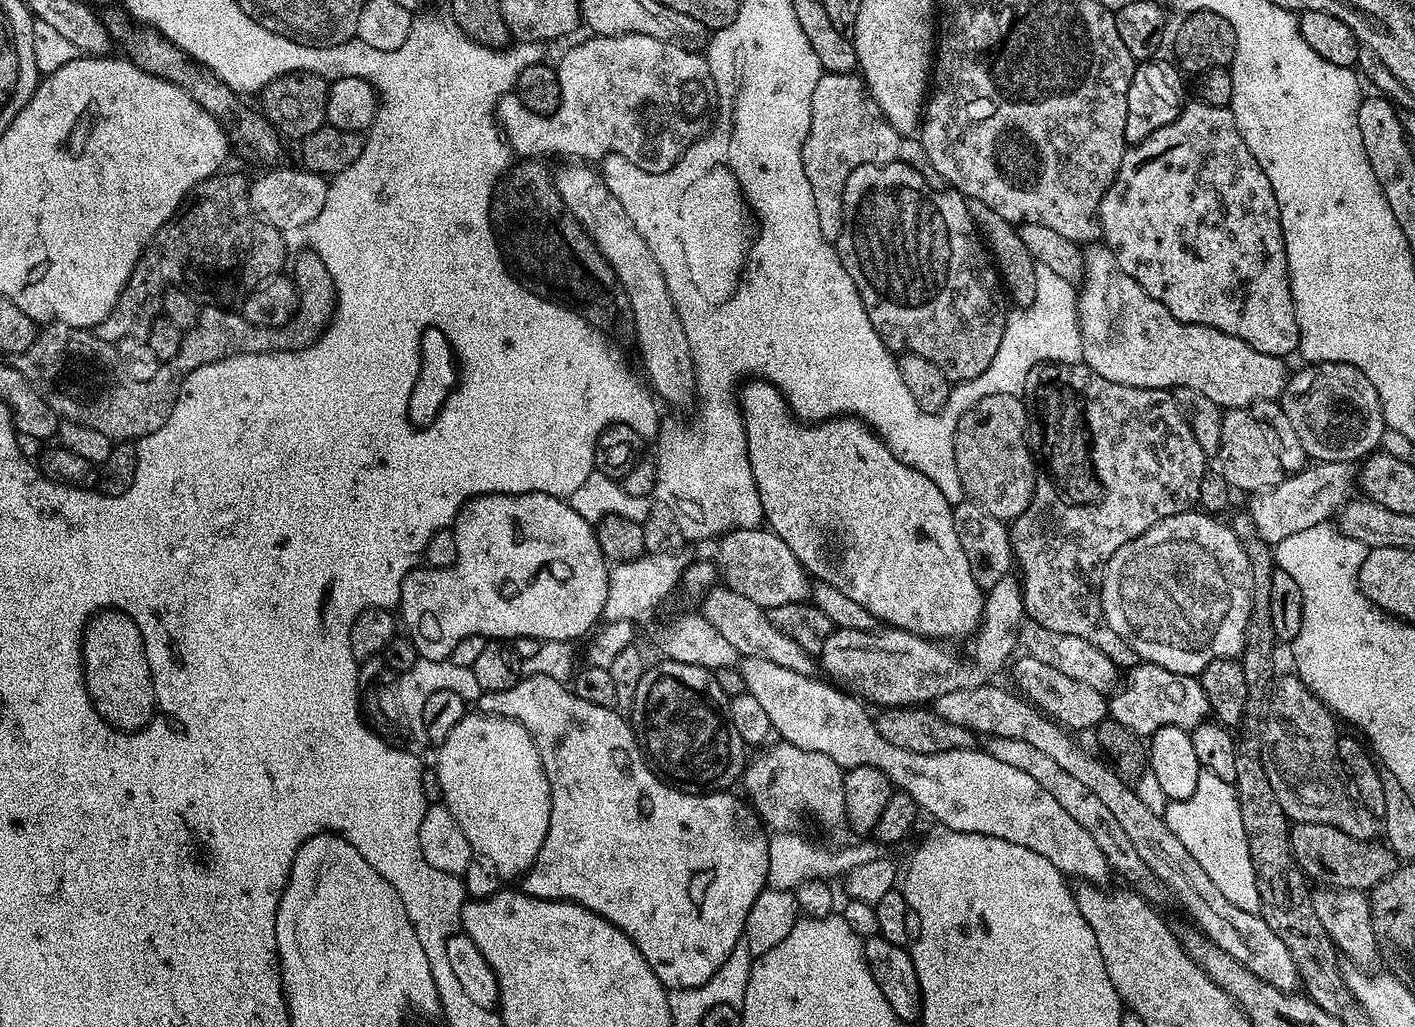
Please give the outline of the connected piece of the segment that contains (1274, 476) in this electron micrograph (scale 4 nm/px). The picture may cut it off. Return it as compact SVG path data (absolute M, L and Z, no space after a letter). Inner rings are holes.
M1229 408L1224 412L1219 460L1218 470L1225 476L1226 482L1233 489L1241 488L1242 491L1248 492L1247 494L1255 494L1267 488L1278 486L1278 482L1282 482L1286 475L1282 462L1278 462L1278 453L1274 450L1274 442L1270 440L1268 430L1262 426L1262 422L1258 422L1258 418L1252 416L1251 411L1243 408Z

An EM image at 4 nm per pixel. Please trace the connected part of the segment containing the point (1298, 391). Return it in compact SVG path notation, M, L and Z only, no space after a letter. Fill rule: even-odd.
M1308 362L1303 366L1289 375L1278 403L1298 438L1302 438L1309 457L1316 462L1333 460L1347 464L1371 456L1381 447L1380 439L1386 433L1384 411L1374 382L1352 364Z

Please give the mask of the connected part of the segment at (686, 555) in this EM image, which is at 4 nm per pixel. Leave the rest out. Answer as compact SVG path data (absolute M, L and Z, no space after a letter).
M680 542L674 548L647 551L630 562L613 565L609 569L606 606L603 619L605 621L640 620L644 614L656 607L674 588L681 583L685 569L696 559L693 545Z

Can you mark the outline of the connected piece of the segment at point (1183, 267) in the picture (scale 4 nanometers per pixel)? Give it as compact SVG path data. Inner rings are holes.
M1185 103L1170 126L1154 130L1150 138L1125 151L1122 166L1100 203L1103 243L1116 253L1118 266L1150 298L1162 302L1174 318L1242 338L1262 354L1288 358L1300 347L1300 331L1288 281L1280 211L1270 178L1250 154L1231 107L1195 103Z

